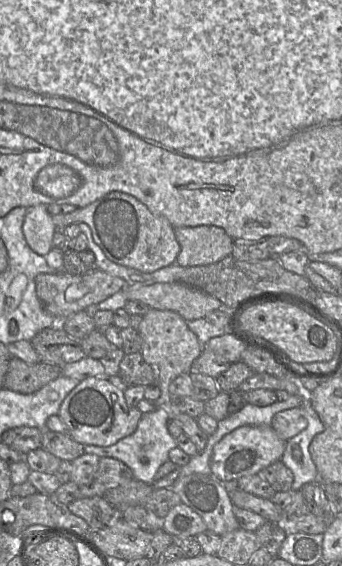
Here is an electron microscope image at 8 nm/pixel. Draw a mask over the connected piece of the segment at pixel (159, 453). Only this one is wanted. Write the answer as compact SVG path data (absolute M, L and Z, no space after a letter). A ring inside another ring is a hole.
M156 408L154 411L143 414L135 432L111 446L100 447L83 445L84 453L101 457L109 457L123 462L130 468L133 478L150 483L159 467L169 459L169 452L177 446L175 439L168 431L170 411L168 408Z

